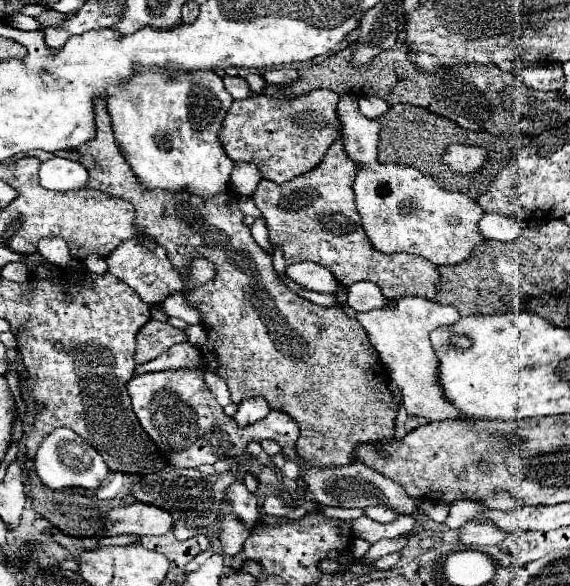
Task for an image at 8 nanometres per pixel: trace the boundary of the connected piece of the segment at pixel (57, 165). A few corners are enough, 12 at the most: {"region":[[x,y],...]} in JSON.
{"region":[[49,158],[39,166],[47,190],[77,190],[85,168],[69,158]]}

